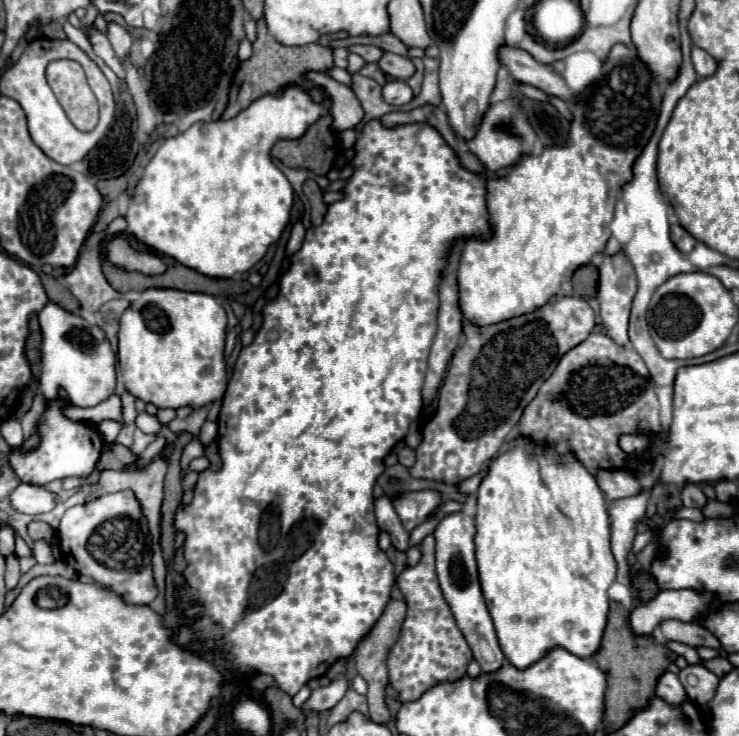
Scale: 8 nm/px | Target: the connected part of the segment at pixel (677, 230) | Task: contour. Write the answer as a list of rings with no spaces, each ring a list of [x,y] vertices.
[[[680,225],[670,227],[670,239],[680,253],[690,253],[696,245],[696,239],[690,233],[686,233],[686,229],[682,229]]]

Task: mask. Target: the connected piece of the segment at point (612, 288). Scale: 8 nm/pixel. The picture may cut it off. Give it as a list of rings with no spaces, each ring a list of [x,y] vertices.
[[[624,253],[616,255],[604,255],[604,261],[600,263],[600,281],[598,281],[598,301],[600,301],[600,315],[602,325],[606,327],[608,337],[618,341],[618,345],[628,345],[628,317],[630,317],[630,305],[636,295],[636,273],[630,263],[630,259]]]

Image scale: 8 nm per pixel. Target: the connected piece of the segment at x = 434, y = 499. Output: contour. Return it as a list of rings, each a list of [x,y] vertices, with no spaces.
[[[404,491],[392,497],[392,505],[406,531],[412,531],[420,523],[424,523],[430,511],[434,511],[440,503],[442,495],[438,491]]]

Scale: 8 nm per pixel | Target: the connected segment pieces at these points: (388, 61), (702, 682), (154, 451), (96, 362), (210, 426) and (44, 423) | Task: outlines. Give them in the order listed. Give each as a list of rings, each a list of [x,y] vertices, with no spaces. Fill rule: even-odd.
[[[384,53],[382,59],[378,61],[380,69],[384,75],[392,75],[394,79],[410,79],[416,71],[414,63],[410,57],[402,57],[402,55],[396,55],[396,53]]]
[[[690,665],[686,669],[680,671],[680,681],[690,697],[692,703],[698,703],[698,705],[704,705],[708,703],[714,693],[716,693],[716,687],[718,687],[718,677],[708,671],[706,667],[702,665]]]
[[[157,437],[156,440],[151,443],[141,455],[139,455],[133,466],[135,468],[143,468],[148,465],[148,463],[163,450],[165,444],[166,439],[164,437]]]
[[[48,301],[38,313],[42,329],[42,375],[40,389],[46,399],[58,399],[58,387],[64,389],[68,403],[76,407],[94,407],[106,401],[116,387],[116,355],[102,327],[90,323],[80,313],[70,313]]]
[[[206,421],[204,423],[204,427],[200,429],[200,441],[204,443],[204,445],[208,445],[208,443],[212,443],[214,439],[216,439],[216,423],[212,423],[212,421]]]
[[[50,401],[50,409],[42,413],[40,427],[38,427],[42,441],[38,449],[26,455],[22,455],[22,451],[16,449],[10,455],[10,463],[24,483],[50,483],[54,479],[64,479],[66,475],[76,475],[78,479],[86,479],[96,467],[96,461],[104,447],[102,435],[94,427],[66,419],[60,413],[62,407],[64,407],[62,401]]]

